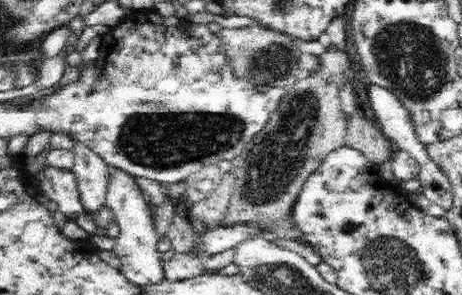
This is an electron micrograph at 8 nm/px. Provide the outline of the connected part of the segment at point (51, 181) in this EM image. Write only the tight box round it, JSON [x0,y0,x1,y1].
[36,167,90,221]

